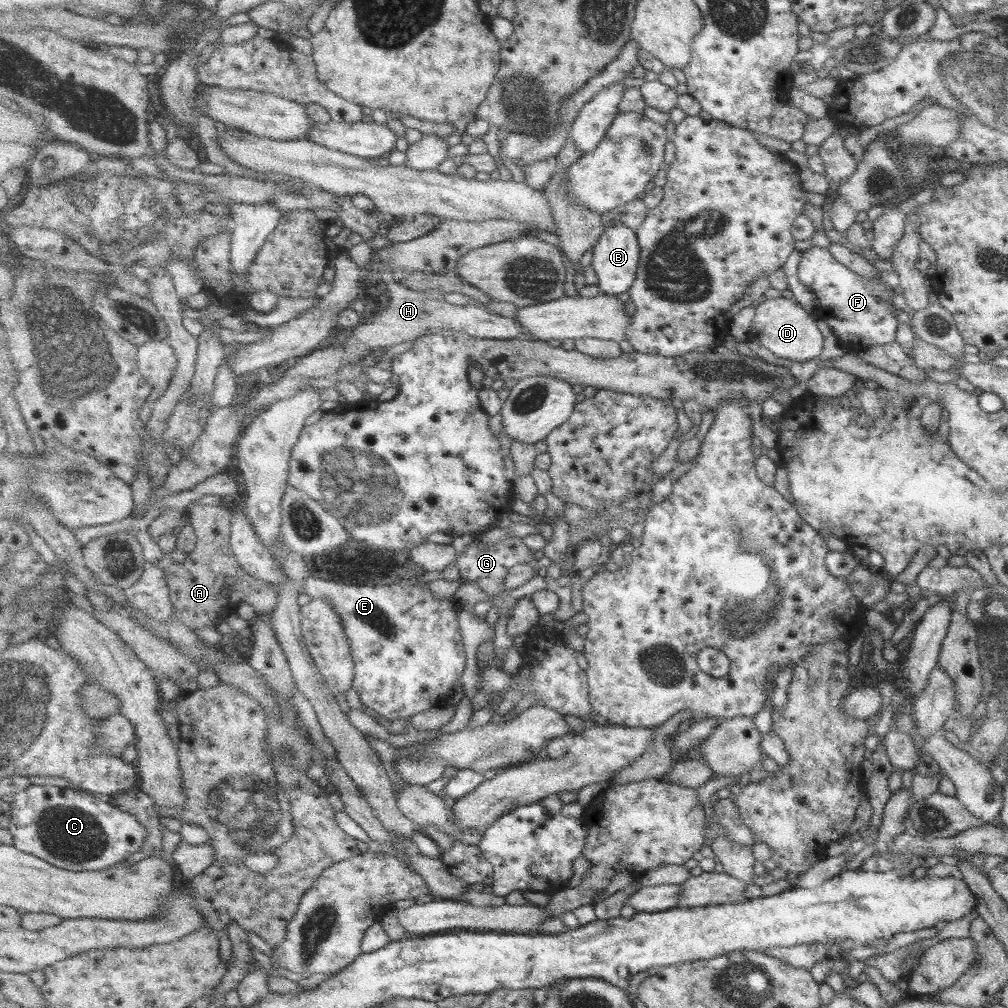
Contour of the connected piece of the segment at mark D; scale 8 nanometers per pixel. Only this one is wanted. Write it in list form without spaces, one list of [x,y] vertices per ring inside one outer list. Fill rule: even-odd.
[[[784,297],[764,299],[754,308],[750,322],[748,340],[758,342],[763,348],[777,356],[793,362],[805,362],[819,357],[822,351],[822,336],[815,320],[795,301]]]

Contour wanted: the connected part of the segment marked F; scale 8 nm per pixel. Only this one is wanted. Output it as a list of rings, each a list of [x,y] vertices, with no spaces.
[[[811,245],[801,252],[797,262],[797,278],[815,295],[823,312],[823,320],[844,349],[857,353],[868,346],[894,341],[897,319],[892,313],[892,289],[875,281],[857,276],[836,262],[824,247]]]

